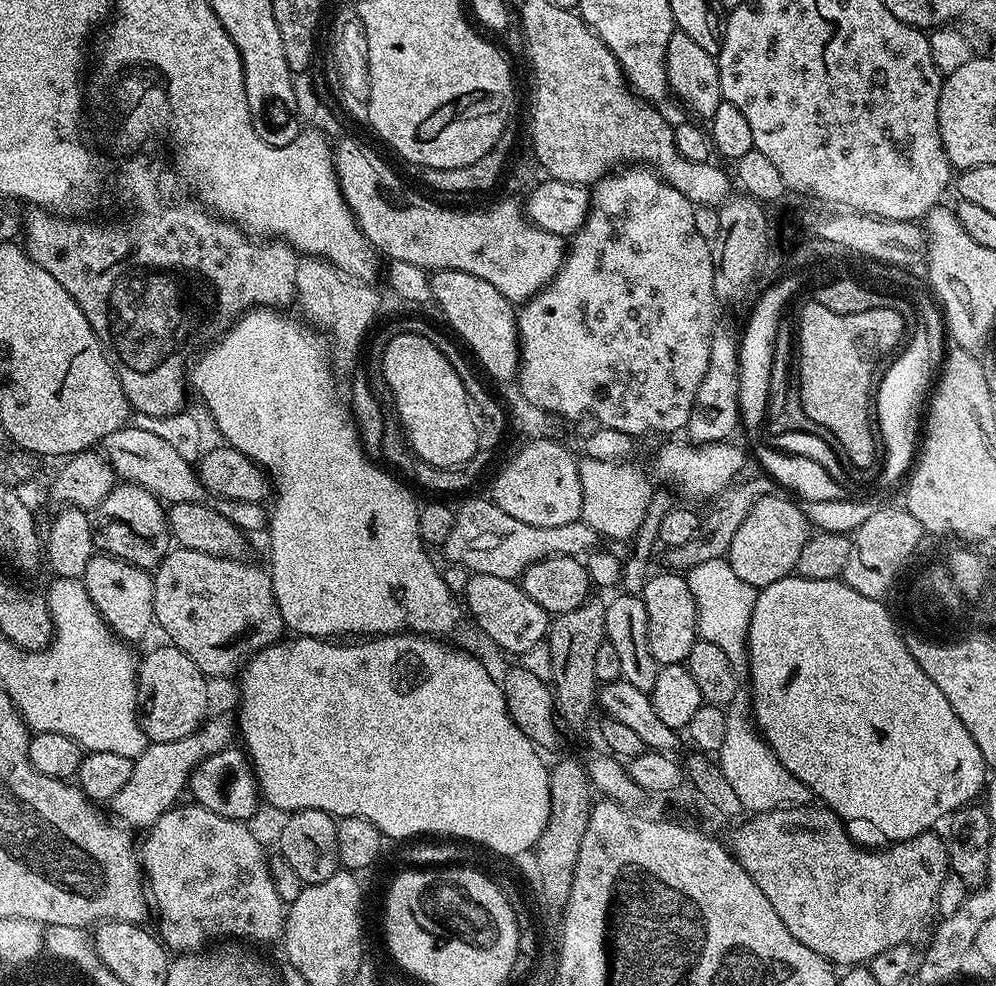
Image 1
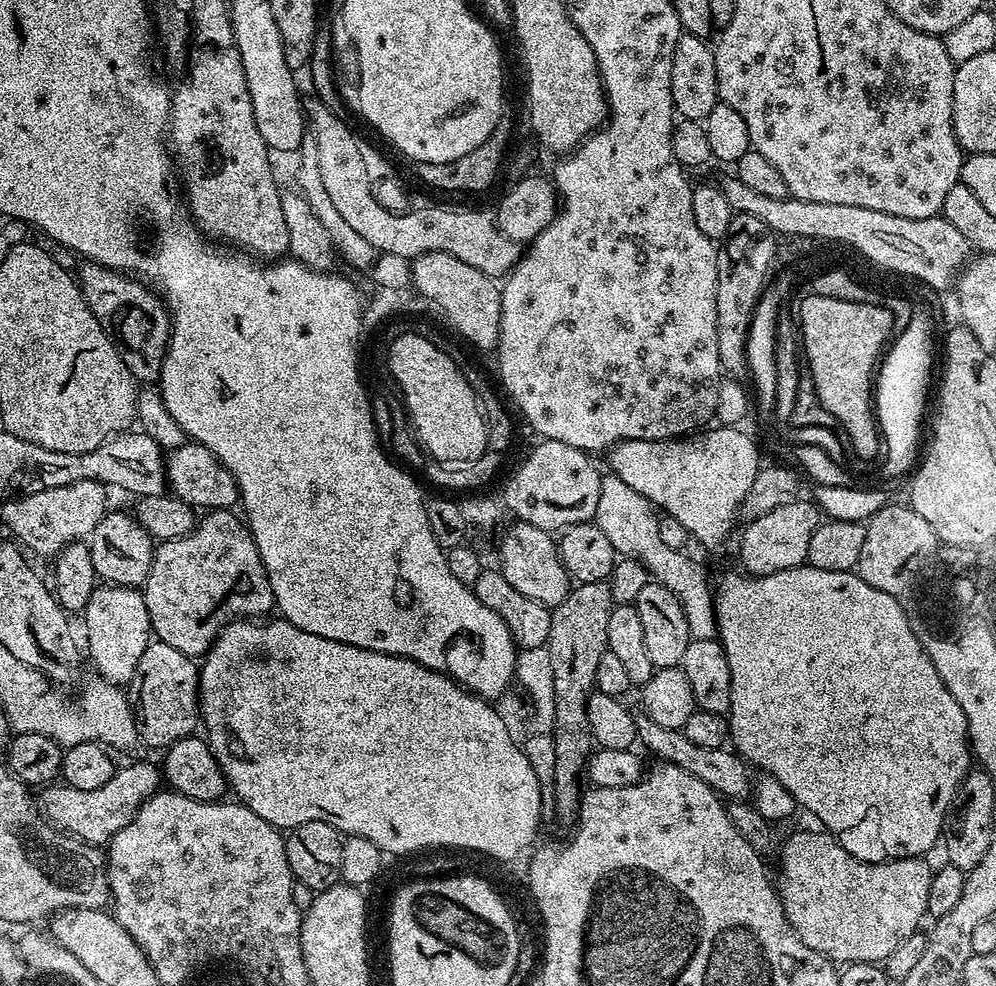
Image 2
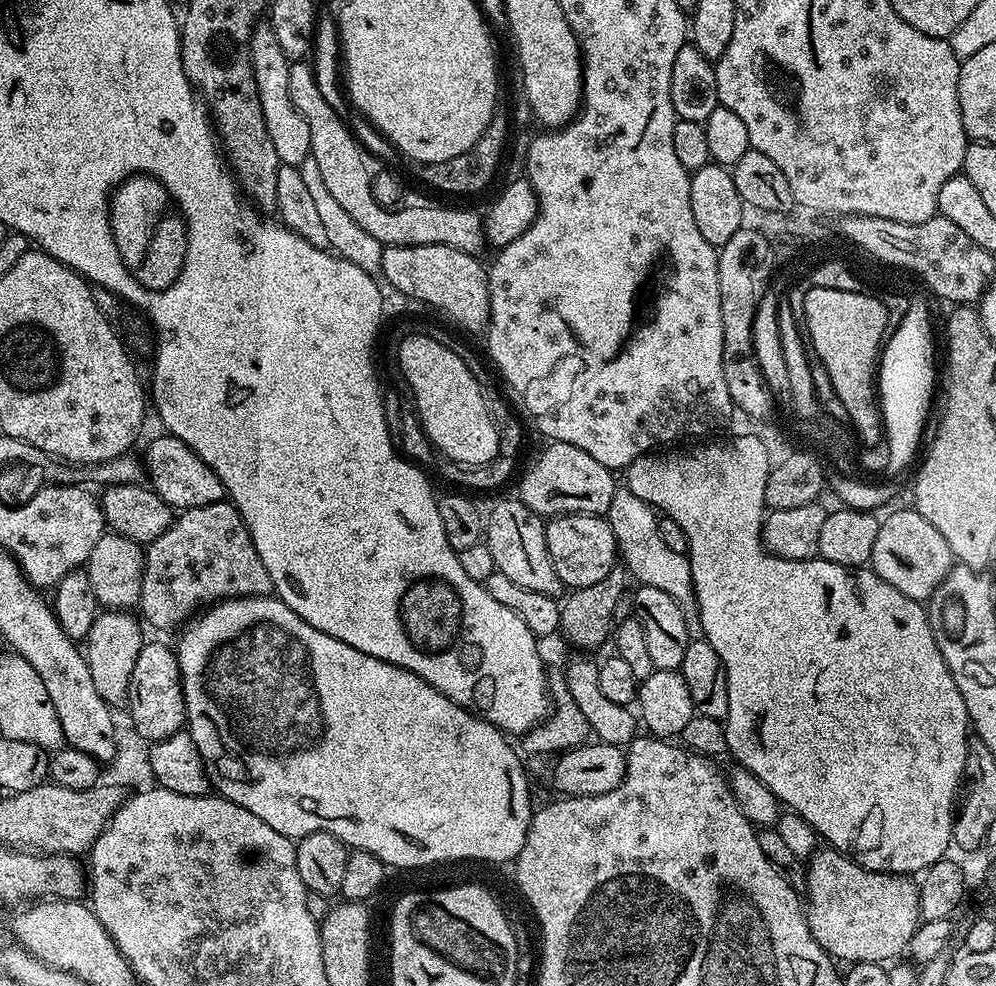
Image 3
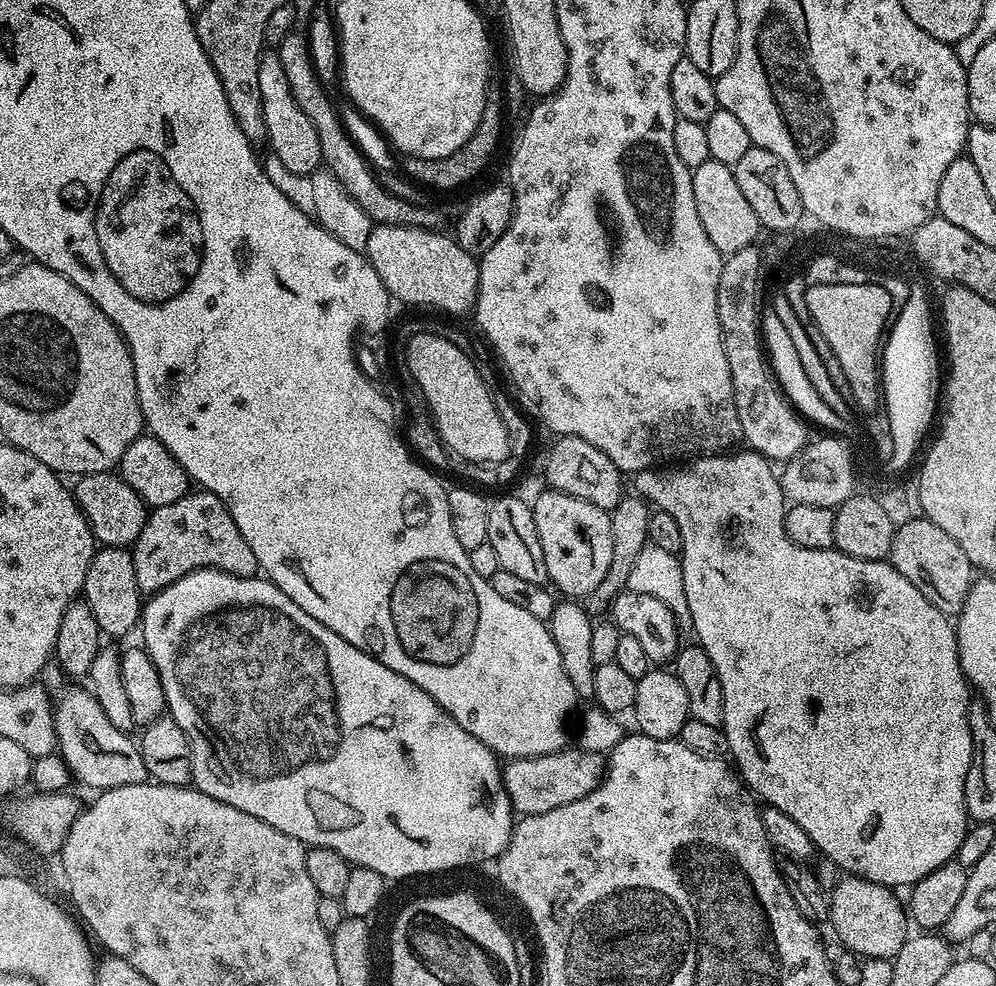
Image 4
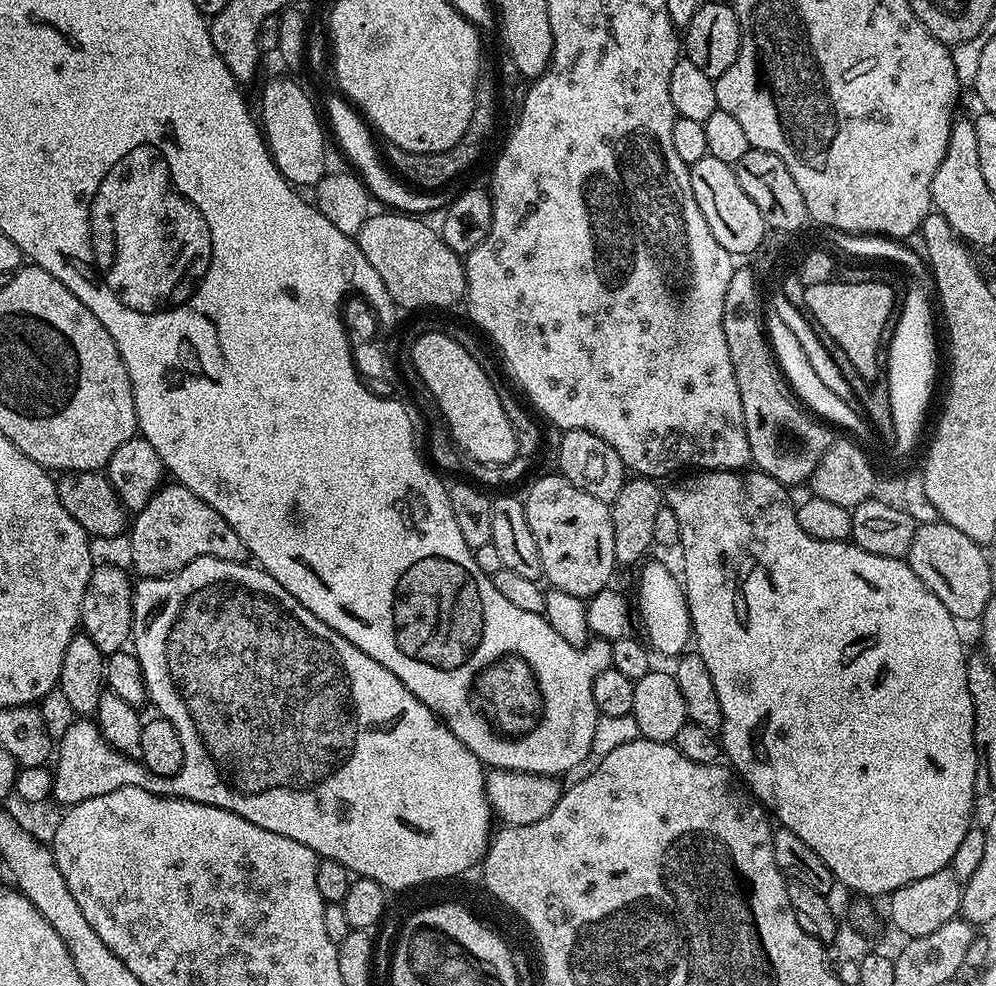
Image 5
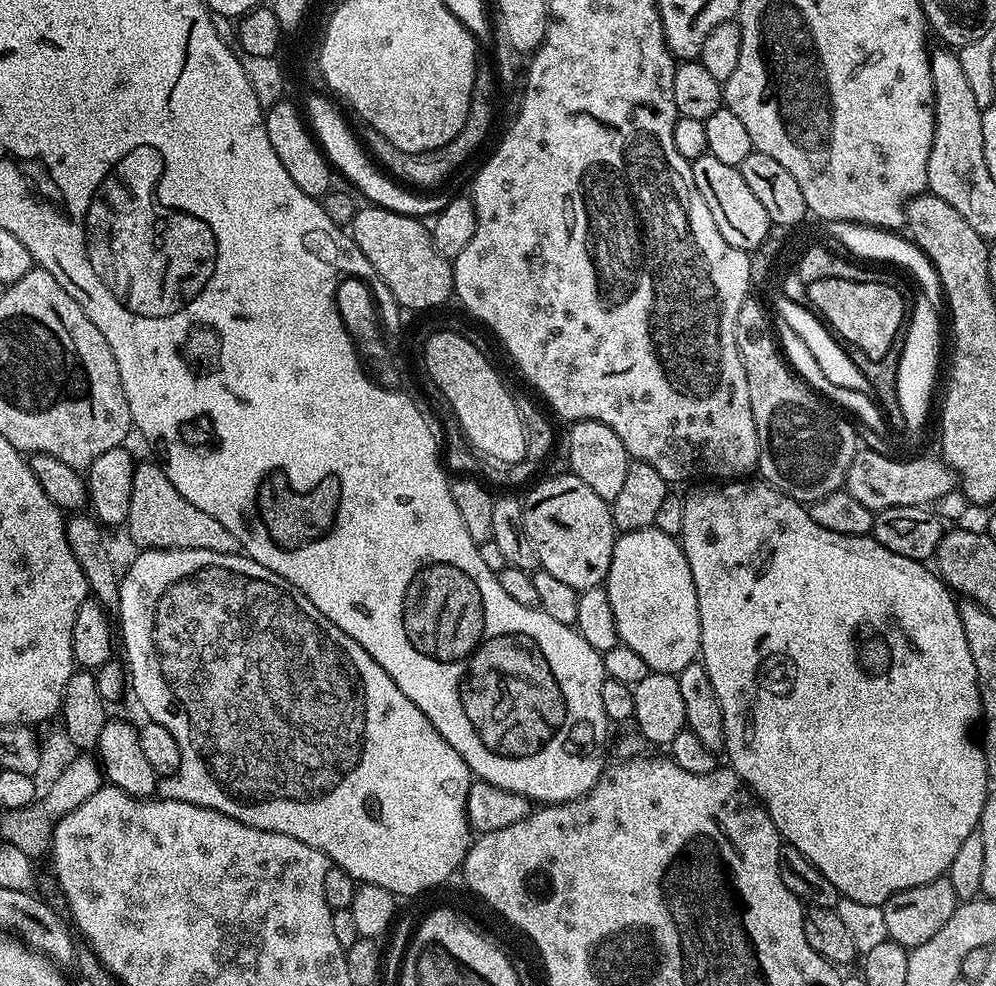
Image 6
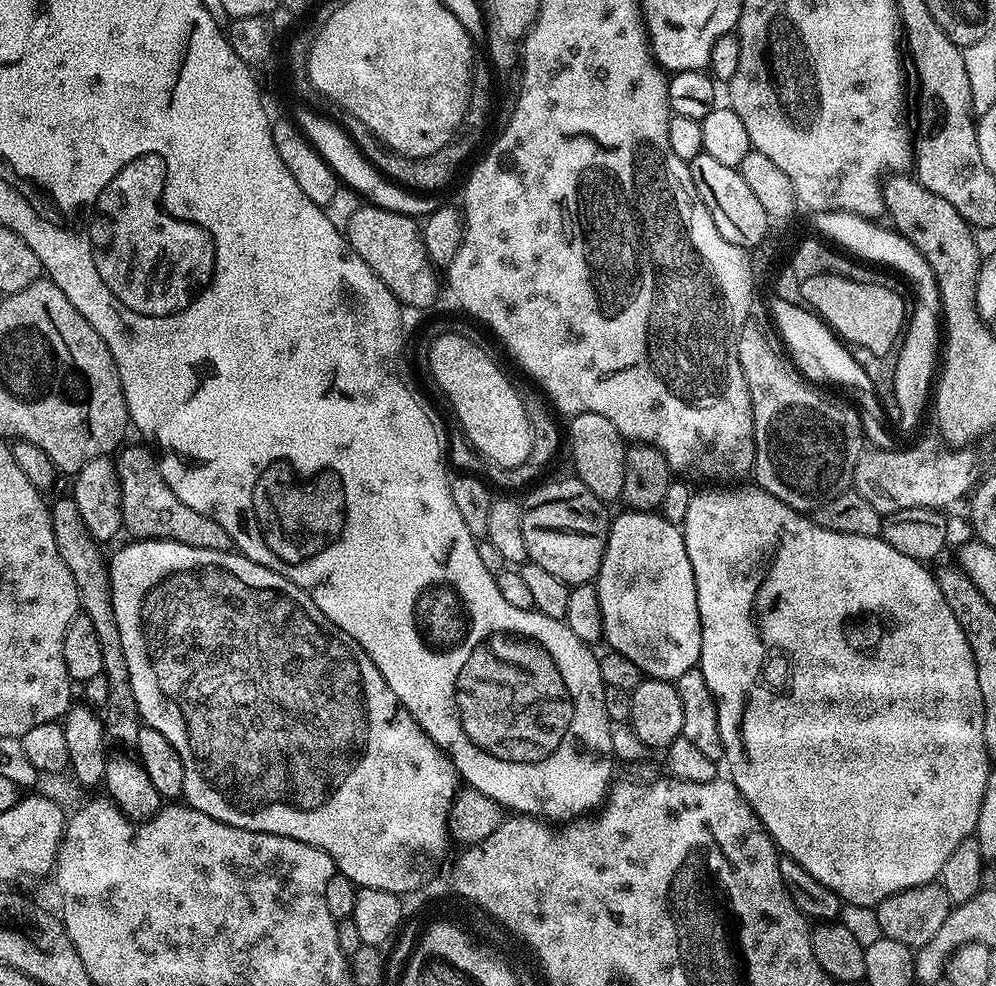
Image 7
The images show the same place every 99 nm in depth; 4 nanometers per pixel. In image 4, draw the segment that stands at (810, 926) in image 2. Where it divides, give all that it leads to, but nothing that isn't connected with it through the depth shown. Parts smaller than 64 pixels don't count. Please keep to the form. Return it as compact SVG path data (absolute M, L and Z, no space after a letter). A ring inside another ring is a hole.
M845 875L830 892L830 925L836 936L860 958L895 957L896 951L909 939L910 921L905 905L895 891L881 884Z

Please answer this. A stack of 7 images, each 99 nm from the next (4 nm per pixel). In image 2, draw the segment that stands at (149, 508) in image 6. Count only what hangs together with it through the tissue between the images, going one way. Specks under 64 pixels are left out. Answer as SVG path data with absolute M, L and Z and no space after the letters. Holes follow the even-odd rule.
M232 510L209 511L205 515L208 517L205 520L203 517L190 534L159 541L152 554L150 574L142 585L146 614L150 614L155 639L193 658L203 657L229 624L241 618L263 617L260 616L263 612L274 608L272 587L258 554L258 546L252 540L247 523L236 514Z

